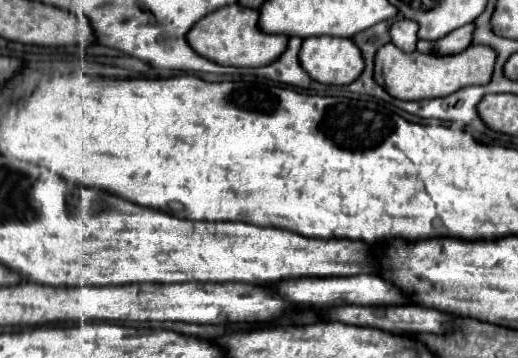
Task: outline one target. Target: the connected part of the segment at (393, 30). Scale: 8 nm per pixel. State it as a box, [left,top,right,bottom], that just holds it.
[390,20,418,52]

